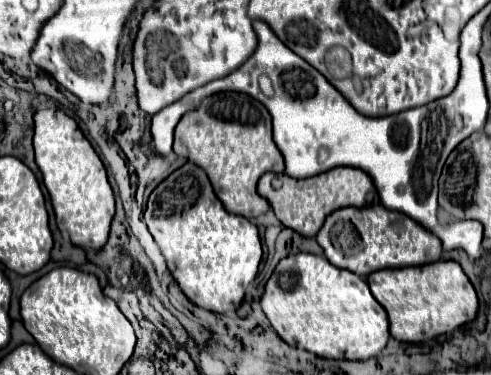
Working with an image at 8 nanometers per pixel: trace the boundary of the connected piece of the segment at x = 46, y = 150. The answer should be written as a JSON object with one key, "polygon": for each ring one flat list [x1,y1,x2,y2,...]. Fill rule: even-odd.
{"polygon":[[38,110,34,114,34,152,36,164,44,176,44,186,50,194,58,228,68,232,72,244,100,250,106,244,110,232,110,222,114,216,114,194,100,156,94,152,76,120,62,110]]}

